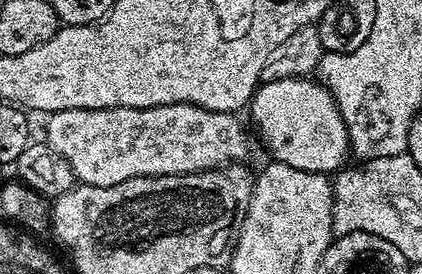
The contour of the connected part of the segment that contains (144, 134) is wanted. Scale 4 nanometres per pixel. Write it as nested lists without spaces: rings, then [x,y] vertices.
[[[166,104],[152,108],[78,108],[77,110],[61,110],[52,112],[46,117],[47,138],[45,144],[61,158],[69,162],[76,181],[79,184],[92,184],[93,186],[115,186],[117,182],[125,182],[129,178],[138,176],[180,176],[186,172],[205,172],[208,168],[222,165],[224,162],[243,162],[247,156],[247,136],[239,125],[238,115],[230,112],[214,112],[199,108],[195,104]]]

